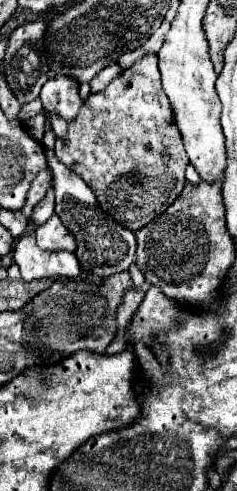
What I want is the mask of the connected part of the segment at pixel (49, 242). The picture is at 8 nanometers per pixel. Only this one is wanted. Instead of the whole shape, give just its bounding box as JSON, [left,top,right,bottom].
[34,214,76,250]

